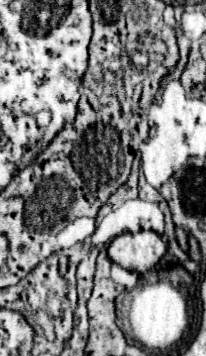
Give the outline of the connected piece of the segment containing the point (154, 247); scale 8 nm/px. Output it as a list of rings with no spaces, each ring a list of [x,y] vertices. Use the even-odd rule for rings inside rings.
[[[124,232],[116,236],[108,248],[108,256],[112,262],[120,264],[130,272],[144,274],[152,266],[160,262],[160,258],[168,252],[168,244],[156,232]]]

